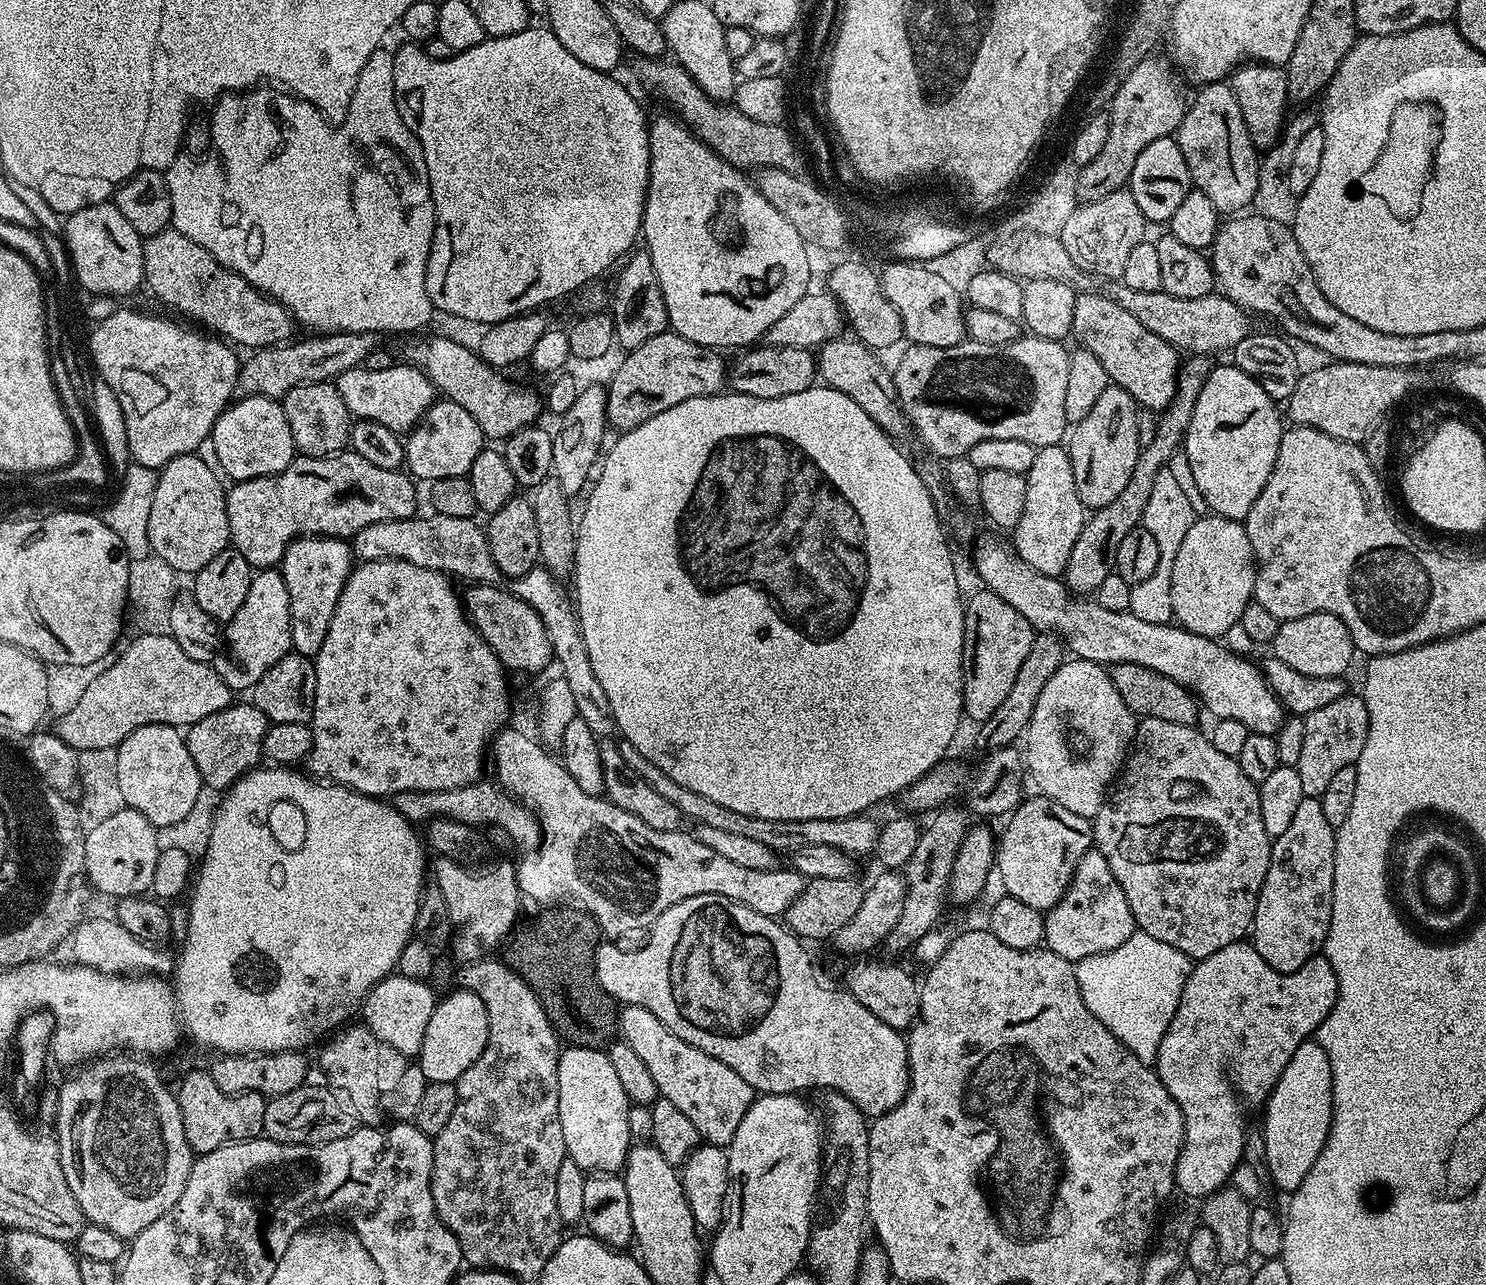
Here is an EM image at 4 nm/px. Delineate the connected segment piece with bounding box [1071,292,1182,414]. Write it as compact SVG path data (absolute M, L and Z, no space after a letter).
M1101 292L1079 293L1074 302L1071 335L1076 336L1075 343L1079 347L1090 350L1090 354L1102 362L1109 381L1126 390L1140 408L1159 414L1170 406L1176 393L1176 374L1182 363L1178 350L1166 342L1166 338L1158 338L1158 334L1146 330L1146 326L1142 326L1134 314L1122 310L1118 302Z

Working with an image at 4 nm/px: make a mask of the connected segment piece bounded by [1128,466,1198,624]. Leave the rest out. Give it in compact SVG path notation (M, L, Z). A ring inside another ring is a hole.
M1165 466L1158 474L1158 478L1154 478L1154 486L1150 489L1150 498L1146 501L1142 521L1142 526L1150 530L1154 542L1158 542L1160 561L1154 574L1150 574L1146 582L1132 585L1128 611L1134 614L1134 618L1142 618L1142 622L1154 622L1155 624L1173 623L1170 606L1170 578L1174 574L1174 558L1178 558L1178 546L1182 546L1182 538L1186 538L1186 530L1190 530L1190 526L1196 519L1198 515L1191 509L1189 499L1186 498L1181 486Z

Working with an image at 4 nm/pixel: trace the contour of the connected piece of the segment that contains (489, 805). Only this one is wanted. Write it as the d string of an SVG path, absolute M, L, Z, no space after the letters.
M477 782L467 784L454 790L438 790L437 792L399 792L390 797L392 808L402 814L402 818L413 822L437 820L440 816L450 818L454 822L462 822L473 826L497 824L520 848L532 850L540 843L540 822L524 807L523 804L505 794L495 783Z

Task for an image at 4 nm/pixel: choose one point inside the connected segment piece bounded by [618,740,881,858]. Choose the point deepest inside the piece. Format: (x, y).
(857, 835)

